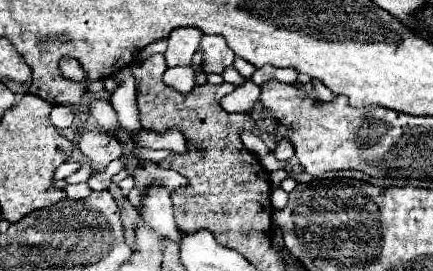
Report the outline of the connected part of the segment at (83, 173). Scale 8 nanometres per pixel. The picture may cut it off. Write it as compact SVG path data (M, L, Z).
M84 163L76 173L72 173L70 177L66 177L64 181L66 183L84 183L84 181L88 181L88 177L90 177L90 165Z

